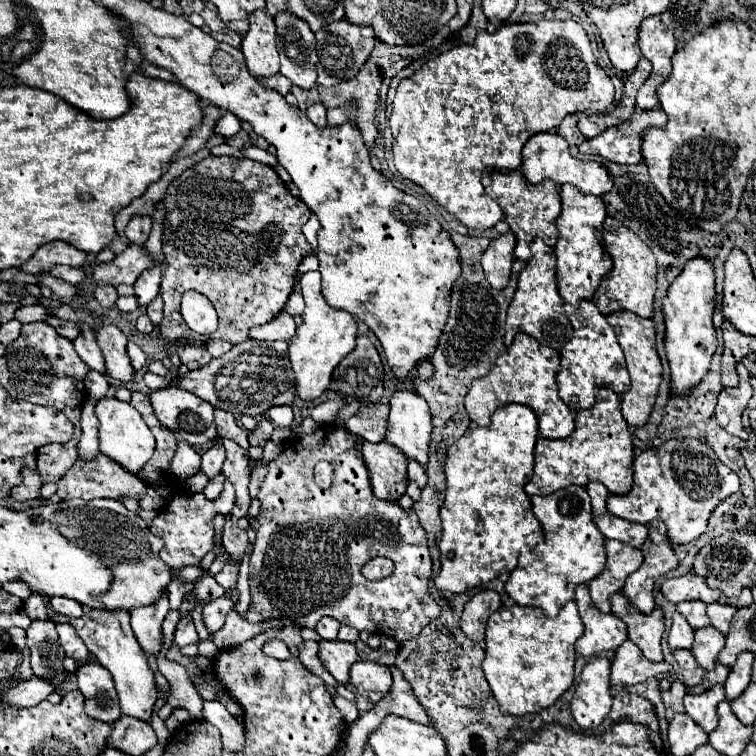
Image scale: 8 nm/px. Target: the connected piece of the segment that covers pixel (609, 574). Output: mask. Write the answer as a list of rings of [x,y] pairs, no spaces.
[[[607,540],[605,550],[607,550],[605,570],[589,582],[589,592],[595,608],[607,614],[611,610],[609,596],[619,592],[625,584],[625,578],[641,566],[643,554],[639,548],[631,548],[629,544],[617,540]]]

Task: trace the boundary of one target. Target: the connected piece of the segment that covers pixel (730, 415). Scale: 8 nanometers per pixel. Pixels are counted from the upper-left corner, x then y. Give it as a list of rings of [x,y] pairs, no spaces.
[[[741,362],[737,364],[737,372],[739,372],[739,386],[723,388],[715,408],[715,418],[723,430],[745,440],[747,434],[741,426],[741,414],[747,402],[751,400],[751,384],[749,384],[749,372]]]

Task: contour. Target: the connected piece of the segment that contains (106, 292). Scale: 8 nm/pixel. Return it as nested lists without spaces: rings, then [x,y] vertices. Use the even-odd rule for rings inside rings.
[[[97,286],[95,288],[95,298],[103,308],[115,308],[117,302],[117,290],[115,288],[107,288],[107,286]]]

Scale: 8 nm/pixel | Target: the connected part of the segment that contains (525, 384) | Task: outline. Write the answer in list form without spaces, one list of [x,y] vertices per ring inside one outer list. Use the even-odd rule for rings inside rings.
[[[519,332],[513,344],[497,358],[491,372],[483,378],[477,378],[471,384],[465,396],[465,410],[477,426],[487,426],[491,420],[491,414],[497,408],[505,406],[507,402],[525,404],[537,414],[539,434],[543,438],[567,438],[573,432],[575,422],[573,422],[571,410],[563,404],[563,400],[557,394],[557,384],[555,384],[557,370],[559,370],[559,352]]]

